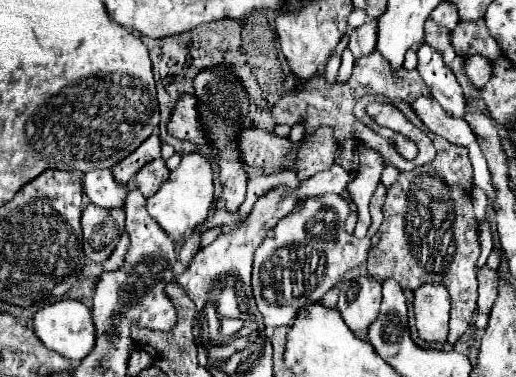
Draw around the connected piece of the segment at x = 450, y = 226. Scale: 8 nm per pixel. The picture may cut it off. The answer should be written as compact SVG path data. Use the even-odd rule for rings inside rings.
M368 94L362 100L372 102L388 102L396 106L414 126L424 130L428 138L434 142L436 158L420 168L410 172L402 172L398 180L388 188L384 202L384 222L378 232L372 236L372 250L368 252L368 274L376 280L392 278L402 288L418 288L420 284L442 284L448 288L452 298L452 322L448 344L454 346L456 340L468 330L474 310L476 310L476 260L480 256L476 218L472 210L470 190L472 190L472 166L468 160L468 152L462 146L450 146L450 142L442 142L436 134L430 134L422 122L410 114L410 104L402 100L392 100L382 94ZM428 176L444 182L450 190L428 190Z

